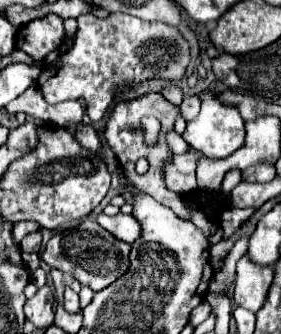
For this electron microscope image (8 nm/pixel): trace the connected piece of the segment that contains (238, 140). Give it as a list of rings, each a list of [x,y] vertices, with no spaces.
[[[202,90],[202,92],[198,92],[198,96],[202,98],[202,110],[196,120],[188,122],[184,140],[208,158],[226,158],[244,144],[244,120],[234,106],[226,106],[226,104],[218,102],[216,92]]]

